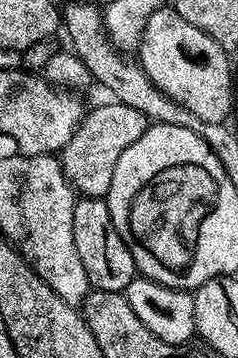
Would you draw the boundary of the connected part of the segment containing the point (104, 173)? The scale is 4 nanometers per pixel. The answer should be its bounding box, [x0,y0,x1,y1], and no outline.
[58,99,148,198]

